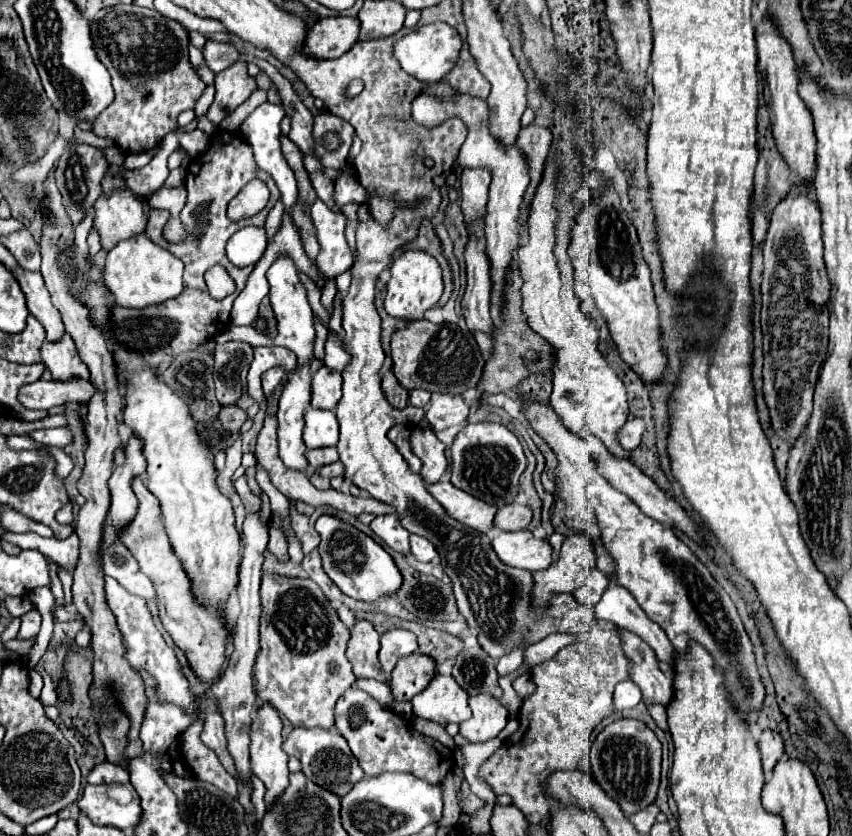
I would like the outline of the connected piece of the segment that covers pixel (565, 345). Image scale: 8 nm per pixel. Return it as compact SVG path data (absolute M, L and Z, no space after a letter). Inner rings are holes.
M557 109L555 120L553 119L553 142L550 147L550 156L546 160L546 168L542 174L542 180L536 188L536 194L530 202L530 212L526 220L526 230L528 230L528 240L518 248L518 274L522 278L520 294L522 294L522 312L526 316L528 326L538 332L552 348L554 348L554 362L552 362L552 396L550 404L554 412L558 412L562 424L576 434L578 438L586 438L588 434L596 436L602 440L602 444L608 448L608 452L614 458L628 458L630 452L624 450L618 444L618 432L628 420L628 402L626 402L626 388L622 380L614 374L614 370L608 366L604 360L602 352L598 350L598 328L592 318L580 312L580 308L574 304L572 308L564 306L560 300L560 270L558 270L558 260L554 256L554 226L558 218L556 202L558 202L558 176L560 176L560 166L562 164L562 150L576 150L573 144L572 126L575 120L573 109L567 111ZM564 114L568 114L564 125Z

